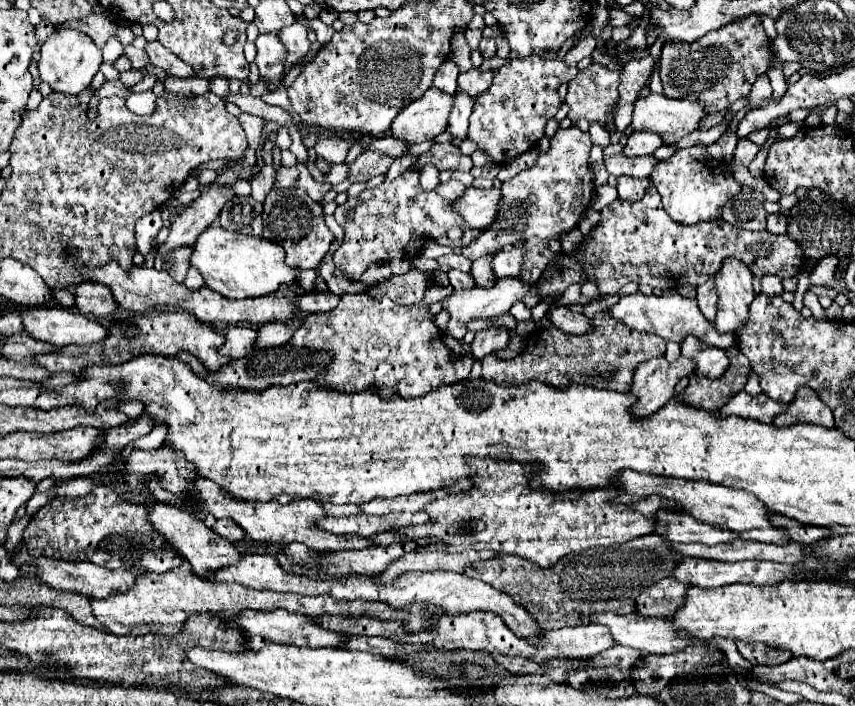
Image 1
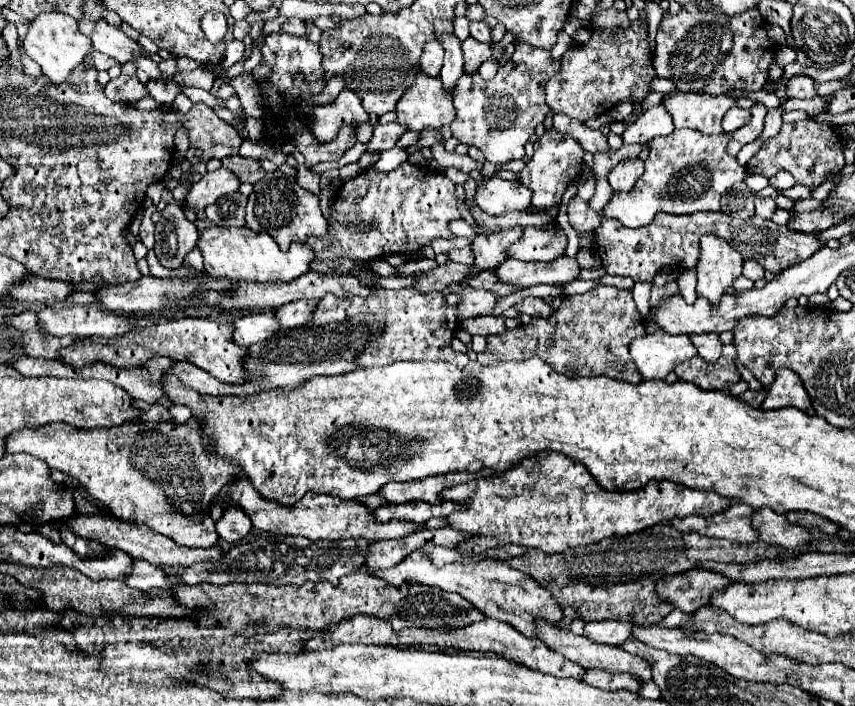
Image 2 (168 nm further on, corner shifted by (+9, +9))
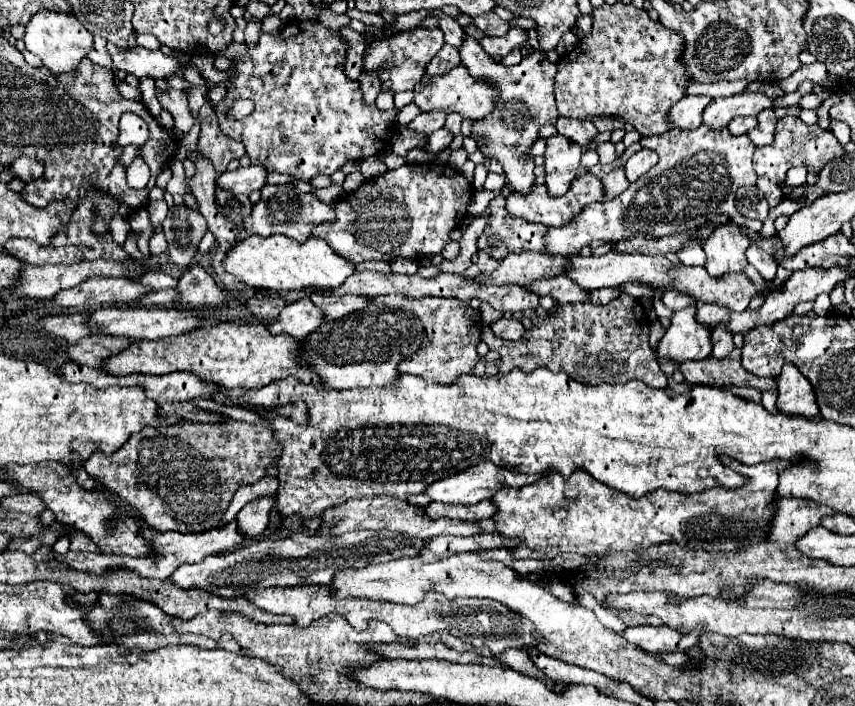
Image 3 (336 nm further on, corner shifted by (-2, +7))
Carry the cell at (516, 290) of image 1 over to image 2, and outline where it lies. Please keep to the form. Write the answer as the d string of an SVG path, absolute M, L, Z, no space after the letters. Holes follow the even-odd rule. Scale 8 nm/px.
M563 255L549 263L507 259L507 261L503 261L503 265L497 267L495 273L501 281L513 283L513 285L523 285L523 287L531 287L531 285L539 285L539 283L565 285L579 277L581 267L579 267L577 259Z

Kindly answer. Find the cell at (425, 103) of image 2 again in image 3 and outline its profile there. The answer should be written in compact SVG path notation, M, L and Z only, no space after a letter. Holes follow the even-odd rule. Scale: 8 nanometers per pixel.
M462 65L450 69L446 75L424 75L418 87L414 87L414 103L420 111L442 111L446 115L460 113L464 119L484 119L494 109L496 95L498 93L488 83L472 79Z

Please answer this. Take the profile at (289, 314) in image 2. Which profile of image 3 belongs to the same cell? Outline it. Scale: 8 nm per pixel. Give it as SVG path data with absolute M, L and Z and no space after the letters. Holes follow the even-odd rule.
M312 295L312 303L324 313L324 319L342 319L352 311L360 311L368 305L368 297L358 295Z

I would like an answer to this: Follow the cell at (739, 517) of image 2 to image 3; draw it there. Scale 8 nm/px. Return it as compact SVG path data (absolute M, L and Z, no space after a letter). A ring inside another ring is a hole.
M774 499L774 517L770 523L770 543L796 543L810 527L820 525L824 515L834 515L830 507L818 505L808 499Z

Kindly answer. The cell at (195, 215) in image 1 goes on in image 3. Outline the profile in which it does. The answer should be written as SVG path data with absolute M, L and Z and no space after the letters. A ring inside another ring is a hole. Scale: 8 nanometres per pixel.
M250 165L250 167L238 167L236 171L222 173L216 179L216 185L218 189L228 189L234 193L250 195L252 191L264 187L264 179L266 179L266 169L258 165Z

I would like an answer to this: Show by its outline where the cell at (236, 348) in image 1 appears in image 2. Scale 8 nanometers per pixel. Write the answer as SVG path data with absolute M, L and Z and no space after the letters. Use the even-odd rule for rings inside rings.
M265 311L265 313L259 313L259 315L241 317L241 319L235 321L233 341L237 345L249 347L253 343L271 339L279 329L281 329L281 325L275 319L275 311Z

